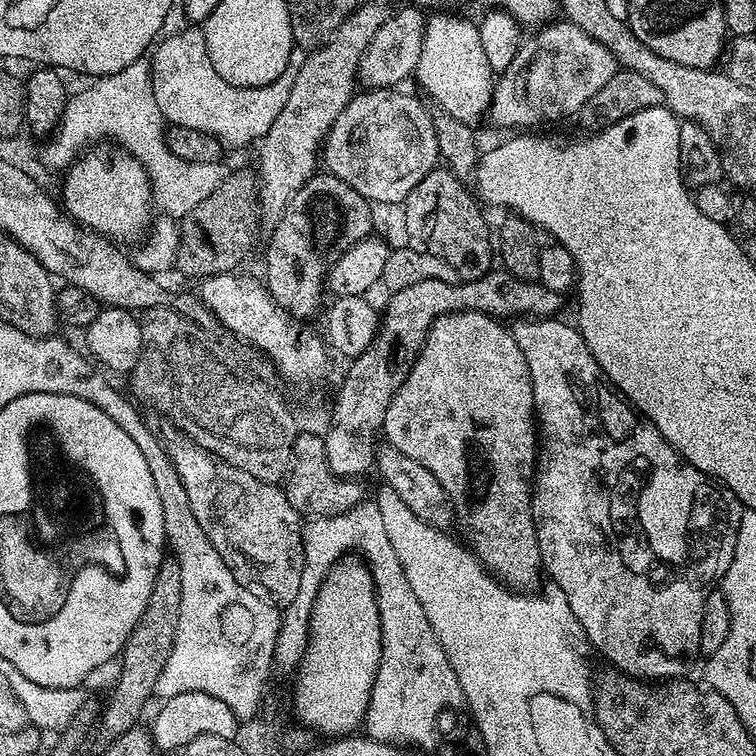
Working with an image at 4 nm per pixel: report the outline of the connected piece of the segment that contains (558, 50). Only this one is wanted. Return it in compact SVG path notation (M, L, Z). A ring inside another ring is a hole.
M569 20L552 22L541 27L538 34L528 37L521 43L518 50L508 64L508 68L499 73L493 83L490 95L491 106L487 117L500 128L516 128L524 130L526 126L536 126L544 122L556 122L570 116L575 117L586 102L602 88L606 82L618 71L618 65L613 52L603 46L597 39L586 34L581 28Z

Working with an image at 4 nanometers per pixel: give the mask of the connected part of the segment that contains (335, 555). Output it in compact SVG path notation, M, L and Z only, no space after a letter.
M365 502L354 506L346 514L312 518L303 525L302 531L302 582L298 585L298 594L294 594L294 602L282 608L275 667L291 673L300 663L307 650L308 623L319 587L331 568L349 555L348 548L353 548L351 551L359 554L372 572L380 611L381 662L374 678L368 711L372 714L380 712L381 718L388 720L388 732L376 732L374 739L397 746L417 744L420 748L430 747L436 736L436 719L447 708L461 707L464 695L434 630L430 630L430 622L426 622L422 605L418 603L418 598L414 598L410 582L406 582L402 562L398 562L394 549L390 547L378 506L375 502Z

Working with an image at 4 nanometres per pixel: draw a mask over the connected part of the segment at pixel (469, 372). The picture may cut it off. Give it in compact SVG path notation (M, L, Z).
M447 312L439 316L430 326L410 374L386 410L382 436L438 478L472 555L501 584L513 590L532 590L542 580L538 534L532 517L532 479L538 459L534 390L518 342L500 324L497 317L484 312Z

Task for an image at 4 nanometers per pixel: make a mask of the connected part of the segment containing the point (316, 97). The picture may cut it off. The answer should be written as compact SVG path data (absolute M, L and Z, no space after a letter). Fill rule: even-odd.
M361 3L349 14L338 26L338 30L329 38L321 48L313 48L301 59L300 69L294 78L294 86L290 86L290 98L286 98L286 106L278 110L278 118L274 118L274 126L259 141L260 148L260 168L258 167L258 212L264 216L268 222L275 222L280 219L285 206L290 202L290 198L311 176L317 175L318 157L322 152L322 145L328 132L334 126L338 114L342 114L345 106L352 101L352 97L358 88L358 73L360 63L370 46L374 42L374 34L386 22L390 15L390 8L384 4L364 4Z

